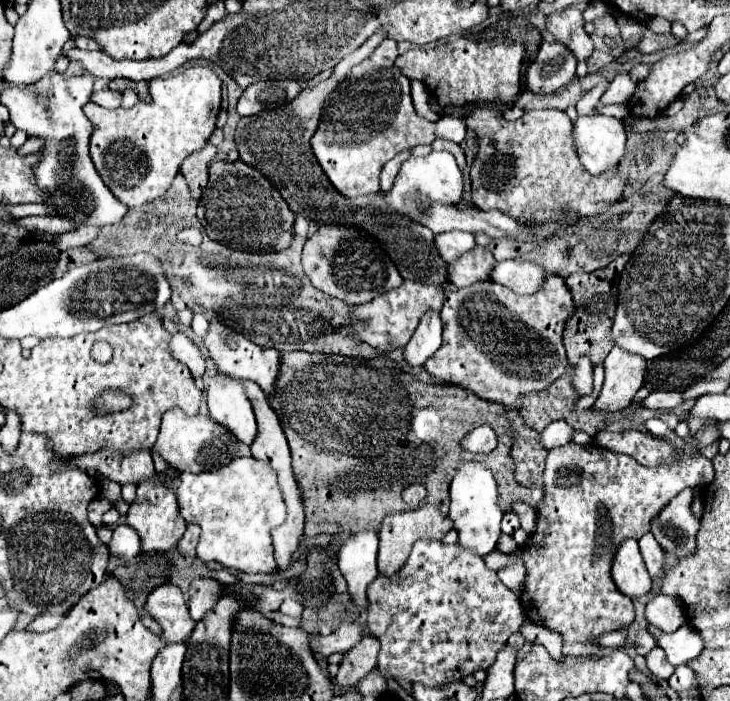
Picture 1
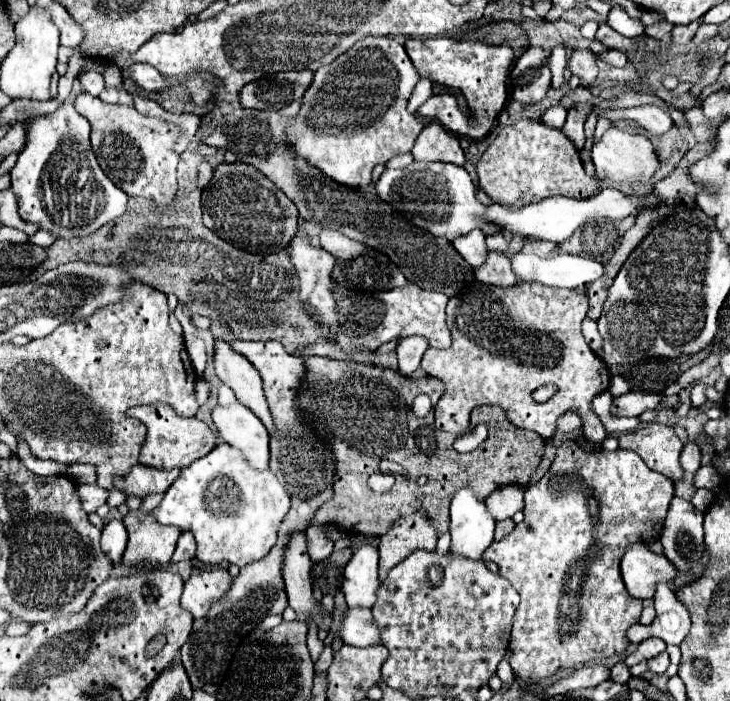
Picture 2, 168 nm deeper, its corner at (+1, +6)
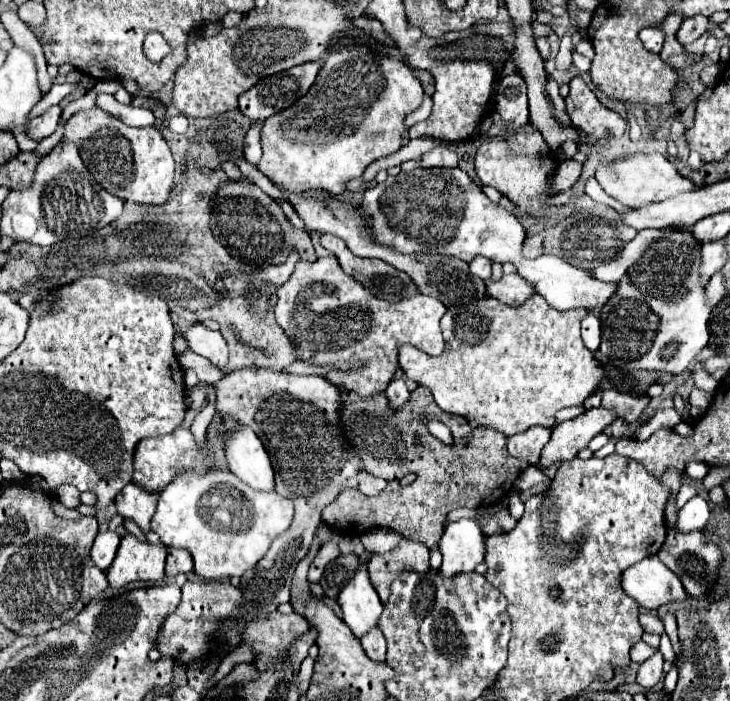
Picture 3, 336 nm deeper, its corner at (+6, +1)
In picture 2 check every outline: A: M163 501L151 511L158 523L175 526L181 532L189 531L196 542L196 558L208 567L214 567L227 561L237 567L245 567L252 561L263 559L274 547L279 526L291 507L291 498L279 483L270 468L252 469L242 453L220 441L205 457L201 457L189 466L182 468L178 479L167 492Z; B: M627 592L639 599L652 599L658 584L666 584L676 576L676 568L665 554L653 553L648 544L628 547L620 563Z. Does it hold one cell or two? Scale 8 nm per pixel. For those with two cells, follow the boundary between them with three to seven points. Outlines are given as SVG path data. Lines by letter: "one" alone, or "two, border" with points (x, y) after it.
A: one
B: one

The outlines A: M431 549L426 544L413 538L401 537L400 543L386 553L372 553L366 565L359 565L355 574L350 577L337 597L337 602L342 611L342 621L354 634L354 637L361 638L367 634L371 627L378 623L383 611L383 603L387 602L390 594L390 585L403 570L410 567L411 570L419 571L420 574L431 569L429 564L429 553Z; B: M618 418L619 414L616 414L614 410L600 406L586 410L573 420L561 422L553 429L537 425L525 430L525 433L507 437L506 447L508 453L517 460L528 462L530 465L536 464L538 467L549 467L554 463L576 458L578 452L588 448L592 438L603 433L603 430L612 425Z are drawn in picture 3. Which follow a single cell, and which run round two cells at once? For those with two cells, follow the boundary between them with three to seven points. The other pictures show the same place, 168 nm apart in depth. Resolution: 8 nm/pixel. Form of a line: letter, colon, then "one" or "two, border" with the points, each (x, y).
A: two, border (366, 564), (367, 573), (373, 588), (379, 599), (383, 602)
B: two, border (551, 429), (549, 440), (541, 449), (537, 464)

